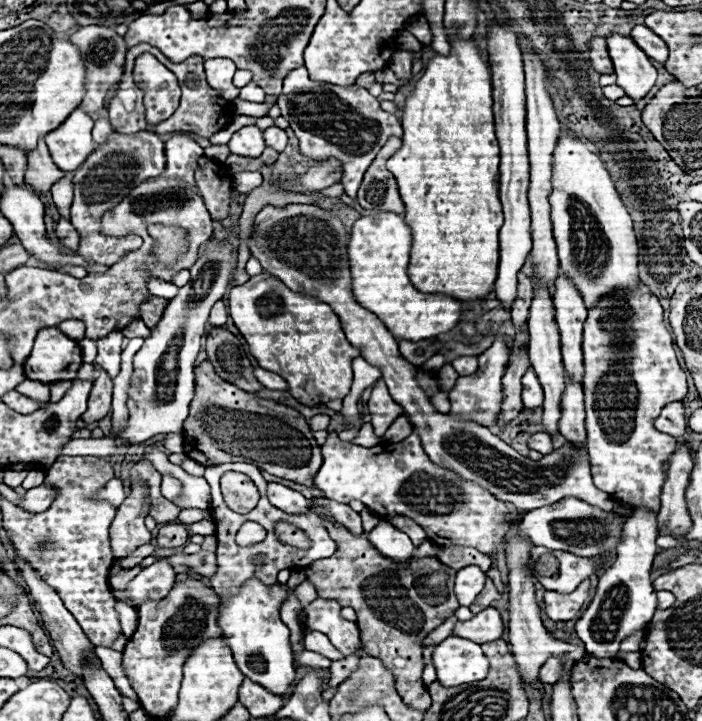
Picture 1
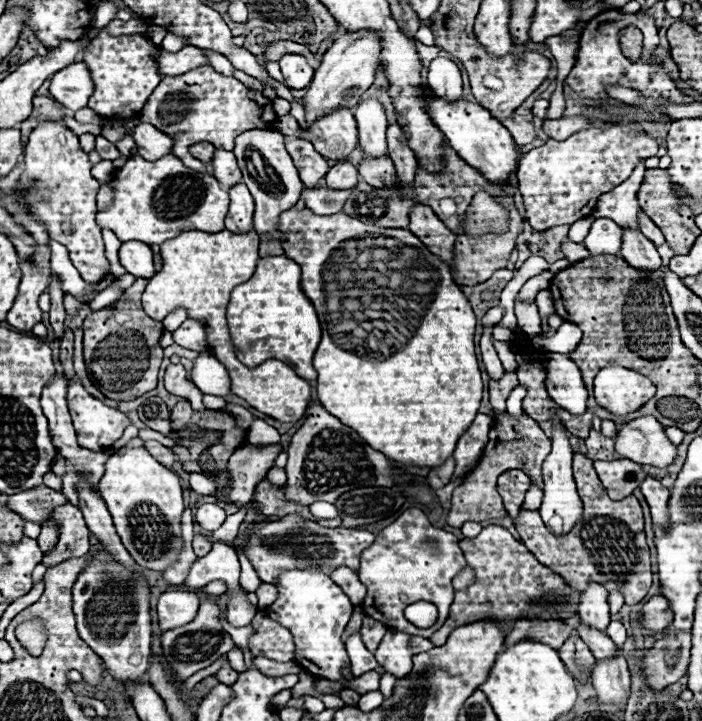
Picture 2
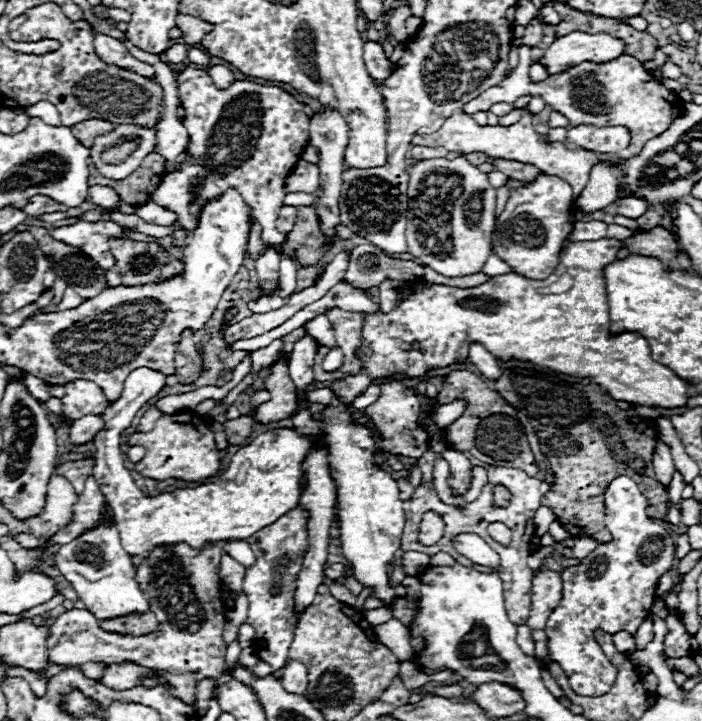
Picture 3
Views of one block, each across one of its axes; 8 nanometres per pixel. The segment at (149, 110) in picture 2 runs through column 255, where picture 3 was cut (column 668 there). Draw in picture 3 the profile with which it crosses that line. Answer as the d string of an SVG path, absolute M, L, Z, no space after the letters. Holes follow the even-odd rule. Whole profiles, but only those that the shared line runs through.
M524 54L520 56L518 68L502 80L496 88L488 88L482 92L482 96L470 100L462 106L462 112L474 114L480 110L490 110L492 104L498 102L516 102L524 94L542 96L546 104L550 104L554 110L564 114L570 120L570 126L578 124L622 124L624 128L630 128L630 146L628 156L636 156L640 152L640 146L662 134L670 124L678 118L680 112L680 98L670 92L666 86L658 84L648 70L642 68L642 62L634 56L620 56L618 60L610 60L610 64L578 64L574 68L568 68L566 72L548 76L542 82L530 82L528 76L528 64L524 64Z

